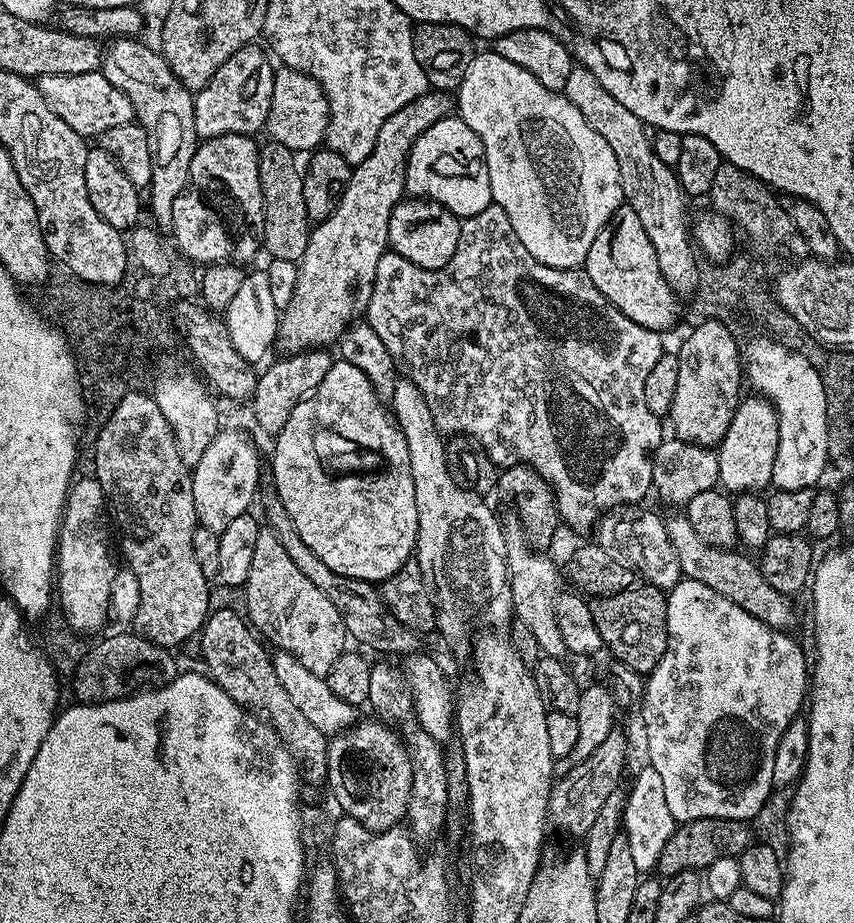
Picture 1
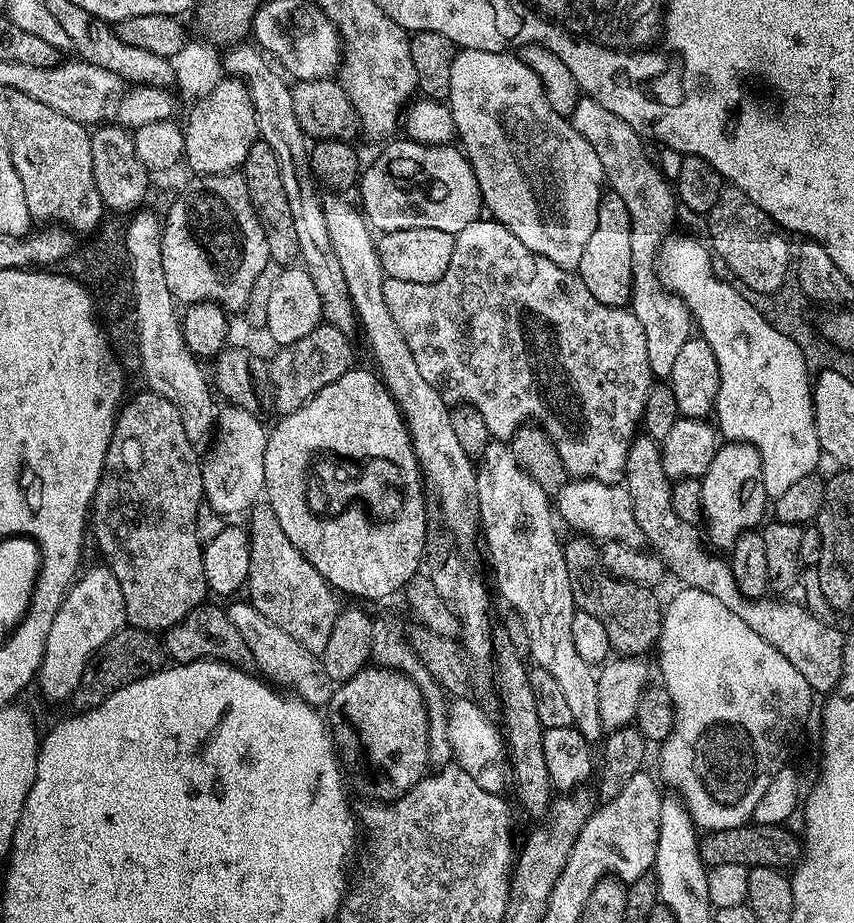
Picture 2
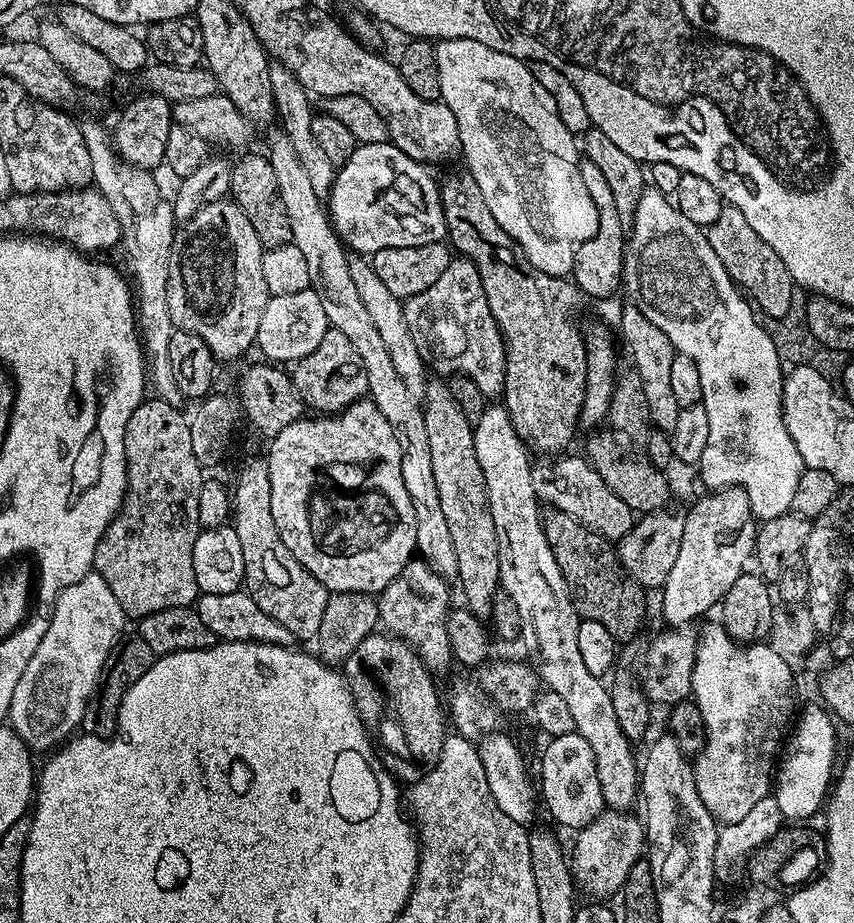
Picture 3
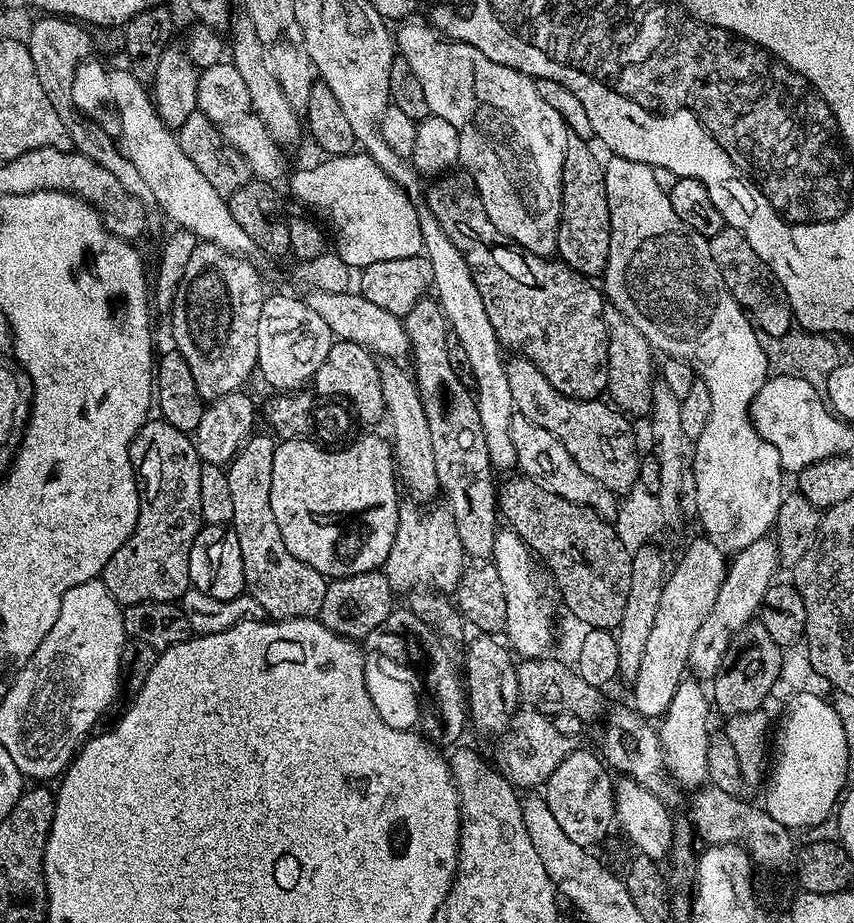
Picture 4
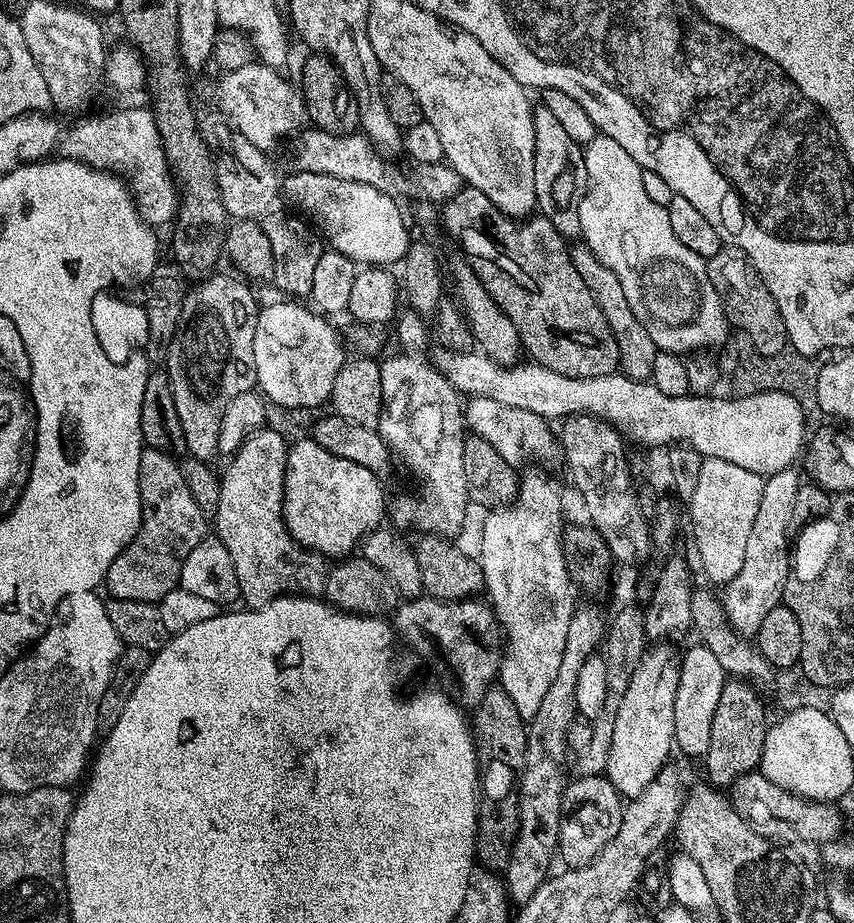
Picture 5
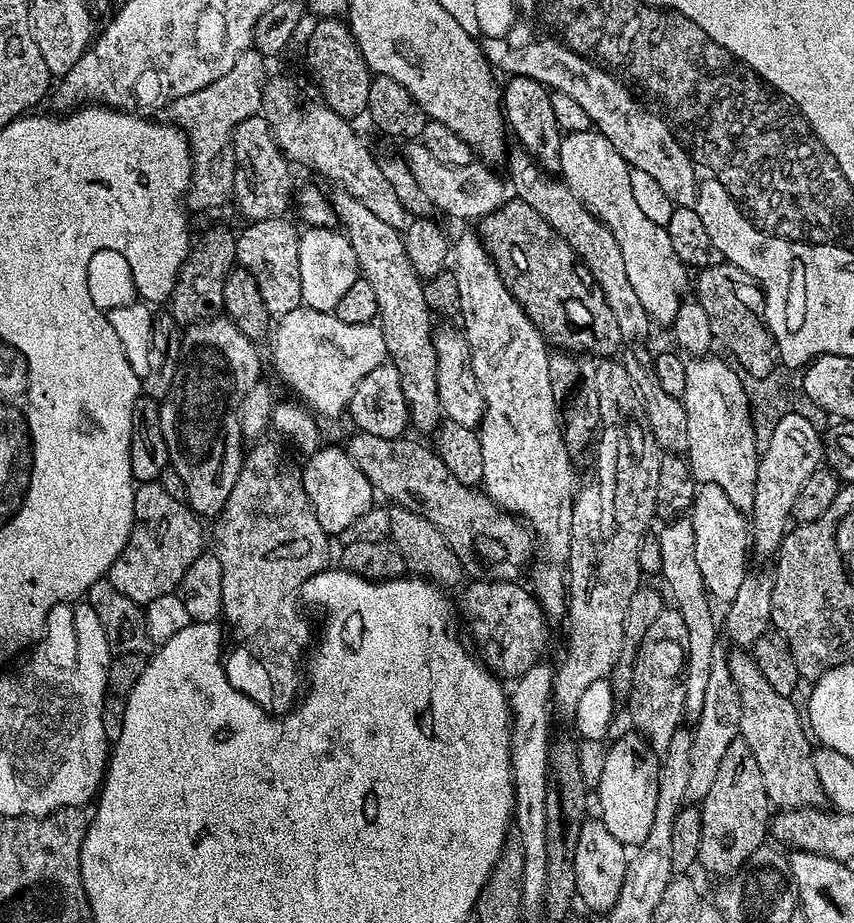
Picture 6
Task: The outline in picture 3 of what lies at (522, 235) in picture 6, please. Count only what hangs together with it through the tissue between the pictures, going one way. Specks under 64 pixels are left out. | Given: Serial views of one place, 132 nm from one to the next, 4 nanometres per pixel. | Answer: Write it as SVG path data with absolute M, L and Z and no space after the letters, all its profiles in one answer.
M466 170L446 173L439 185L444 221L448 227L447 239L463 259L474 262L482 278L486 302L504 339L502 407L510 414L510 422L514 422L514 430L518 430L520 439L533 453L544 452L540 454L548 458L559 457L571 449L568 447L576 436L586 394L588 351L584 345L584 332L575 324L576 311L580 308L580 300L582 301L580 288L568 276L542 274L542 270L538 270L526 259L524 251L513 242L510 234L506 234L506 230L502 230L498 222L494 222L494 214L490 214L490 206L486 206L486 198L482 198L478 182L474 182L474 178Z

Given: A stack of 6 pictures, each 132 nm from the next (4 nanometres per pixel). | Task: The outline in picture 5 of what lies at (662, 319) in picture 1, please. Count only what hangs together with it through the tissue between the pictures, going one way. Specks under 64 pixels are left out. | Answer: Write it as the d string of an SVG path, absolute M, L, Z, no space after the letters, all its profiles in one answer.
M542 106L532 113L534 118L534 188L536 208L565 238L580 236L578 205L584 197L586 170L584 169L584 150L581 145L566 134L566 130L555 120L554 114Z

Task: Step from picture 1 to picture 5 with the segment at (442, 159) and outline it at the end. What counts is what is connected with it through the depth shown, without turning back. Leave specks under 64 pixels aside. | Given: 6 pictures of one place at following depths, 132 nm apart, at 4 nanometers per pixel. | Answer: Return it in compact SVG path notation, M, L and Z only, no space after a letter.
M293 171L291 175L283 177L283 199L301 208L296 210L319 229L331 251L341 252L360 266L393 266L403 261L410 237L404 216L389 193L362 182L339 180L330 174Z

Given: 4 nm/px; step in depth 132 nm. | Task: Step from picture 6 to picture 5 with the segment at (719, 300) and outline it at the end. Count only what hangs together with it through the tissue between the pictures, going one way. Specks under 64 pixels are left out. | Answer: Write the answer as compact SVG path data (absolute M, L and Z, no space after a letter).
M731 246L721 247L718 254L707 257L710 282L718 290L724 303L724 313L728 316L728 323L733 329L744 327L748 331L753 343L753 350L762 352L776 352L784 343L786 326L780 325L780 318L776 314L775 306L764 292L763 285L756 283L757 271L750 262L750 258L740 248Z

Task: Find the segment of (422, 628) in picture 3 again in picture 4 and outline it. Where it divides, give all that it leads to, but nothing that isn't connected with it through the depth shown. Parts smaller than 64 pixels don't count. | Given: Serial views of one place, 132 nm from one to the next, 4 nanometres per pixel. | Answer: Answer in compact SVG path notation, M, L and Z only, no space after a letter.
M420 506L412 507L416 508L400 508L394 542L382 569L385 578L396 594L413 590L454 590L466 569L462 538L458 538L458 530L454 530L454 518L444 506L429 512L423 512Z

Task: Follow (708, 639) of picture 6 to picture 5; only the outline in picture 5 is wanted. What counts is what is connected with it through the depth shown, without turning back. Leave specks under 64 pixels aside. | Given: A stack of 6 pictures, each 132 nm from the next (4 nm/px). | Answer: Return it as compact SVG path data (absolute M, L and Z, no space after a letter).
M703 646L683 653L678 678L678 694L674 694L674 744L688 756L702 758L710 746L710 722L718 710L718 698L726 683L726 674L713 652Z

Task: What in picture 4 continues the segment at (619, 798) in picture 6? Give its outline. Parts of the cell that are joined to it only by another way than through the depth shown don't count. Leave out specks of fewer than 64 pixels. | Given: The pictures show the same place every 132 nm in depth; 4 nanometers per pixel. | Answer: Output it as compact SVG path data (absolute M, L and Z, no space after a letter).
M699 539L685 550L684 557L676 564L676 569L667 573L662 602L658 602L658 615L654 618L654 626L642 654L642 666L638 666L636 679L630 684L631 707L645 718L663 717L670 706L670 698L674 698L680 681L685 679L694 634L698 634L702 622L706 622L706 614L714 610L718 590L728 572L729 561L724 549L719 548L713 540Z

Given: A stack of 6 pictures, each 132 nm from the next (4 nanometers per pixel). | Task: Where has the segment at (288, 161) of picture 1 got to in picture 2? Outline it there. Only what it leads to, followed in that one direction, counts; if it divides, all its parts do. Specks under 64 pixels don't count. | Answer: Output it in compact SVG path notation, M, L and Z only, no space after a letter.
M256 139L250 146L242 165L242 175L246 182L246 190L250 194L250 202L266 234L269 261L281 266L295 265L300 254L298 234L294 231L294 217L290 214L290 202L286 202L286 190L282 190L282 174L278 174L278 158L274 158L274 150L270 150L266 141Z

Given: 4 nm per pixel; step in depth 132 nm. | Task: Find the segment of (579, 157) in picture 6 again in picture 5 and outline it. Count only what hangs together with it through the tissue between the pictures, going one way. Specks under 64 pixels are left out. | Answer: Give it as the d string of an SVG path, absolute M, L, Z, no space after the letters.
M596 135L589 144L583 145L586 183L584 197L578 205L580 236L583 243L609 267L622 285L635 317L646 328L659 351L687 354L701 350L717 350L730 340L728 316L724 313L724 303L710 282L708 262L705 257L694 254L694 250L682 246L670 226L670 214L665 205L652 201L642 186L644 169L614 138Z

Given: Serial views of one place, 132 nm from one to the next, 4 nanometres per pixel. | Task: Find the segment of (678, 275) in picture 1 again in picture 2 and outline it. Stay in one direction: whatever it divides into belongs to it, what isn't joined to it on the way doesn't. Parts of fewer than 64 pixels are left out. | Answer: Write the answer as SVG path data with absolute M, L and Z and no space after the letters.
M581 98L570 117L574 130L594 146L598 162L602 162L607 187L626 202L626 210L632 223L630 254L632 255L632 299L630 311L642 322L646 330L646 354L650 357L653 377L671 377L674 362L686 342L693 339L694 321L684 301L669 294L656 275L656 254L665 236L677 223L678 197L669 179L664 177L653 157L644 153L645 141L622 118L610 114L604 106L587 98Z

